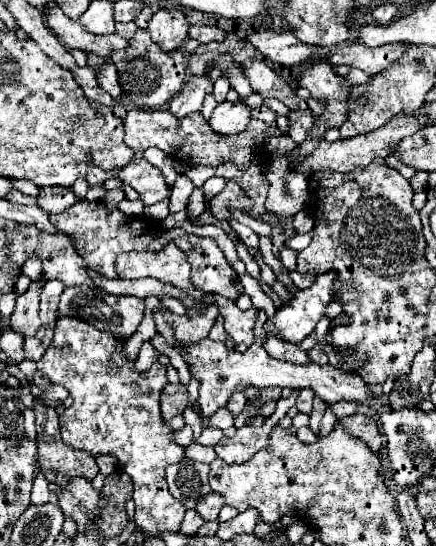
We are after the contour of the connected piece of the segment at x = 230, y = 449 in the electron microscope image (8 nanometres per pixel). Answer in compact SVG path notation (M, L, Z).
M293 390L289 398L277 402L277 410L269 418L255 418L253 426L243 426L231 438L221 438L219 444L213 448L219 458L227 464L243 464L247 462L259 448L267 446L267 438L273 426L287 414L287 410L295 404L297 390Z

